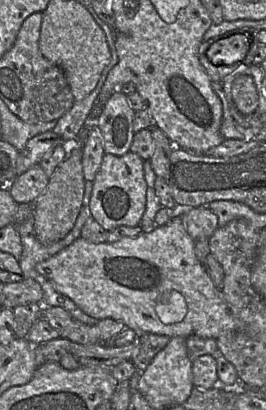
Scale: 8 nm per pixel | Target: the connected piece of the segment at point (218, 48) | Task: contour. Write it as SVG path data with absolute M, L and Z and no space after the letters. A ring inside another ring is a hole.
M237 32L231 37L212 43L206 56L215 66L229 66L243 61L249 47L250 39Z

